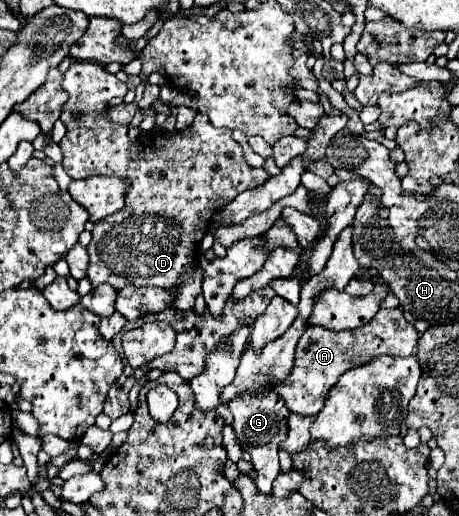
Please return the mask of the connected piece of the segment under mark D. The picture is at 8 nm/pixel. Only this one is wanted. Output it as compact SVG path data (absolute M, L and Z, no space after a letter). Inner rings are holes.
M71 64L71 68L65 72L61 86L69 92L69 100L61 112L61 122L67 126L67 134L59 142L63 150L65 172L75 180L95 174L115 174L129 179L132 184L123 208L103 218L93 228L93 240L87 246L87 278L91 280L93 288L99 284L109 284L117 290L125 286L157 286L163 290L173 290L177 286L177 280L195 268L195 248L209 232L211 218L237 194L263 184L269 178L269 174L263 168L249 168L243 158L241 146L231 136L231 130L213 128L209 118L201 112L197 114L193 126L185 128L183 132L157 130L141 134L137 140L129 140L127 126L115 124L107 116L107 106L111 98L124 97L128 92L127 84L117 80L115 74L109 74L101 64ZM75 112L81 112L83 116L79 120L73 120Z

